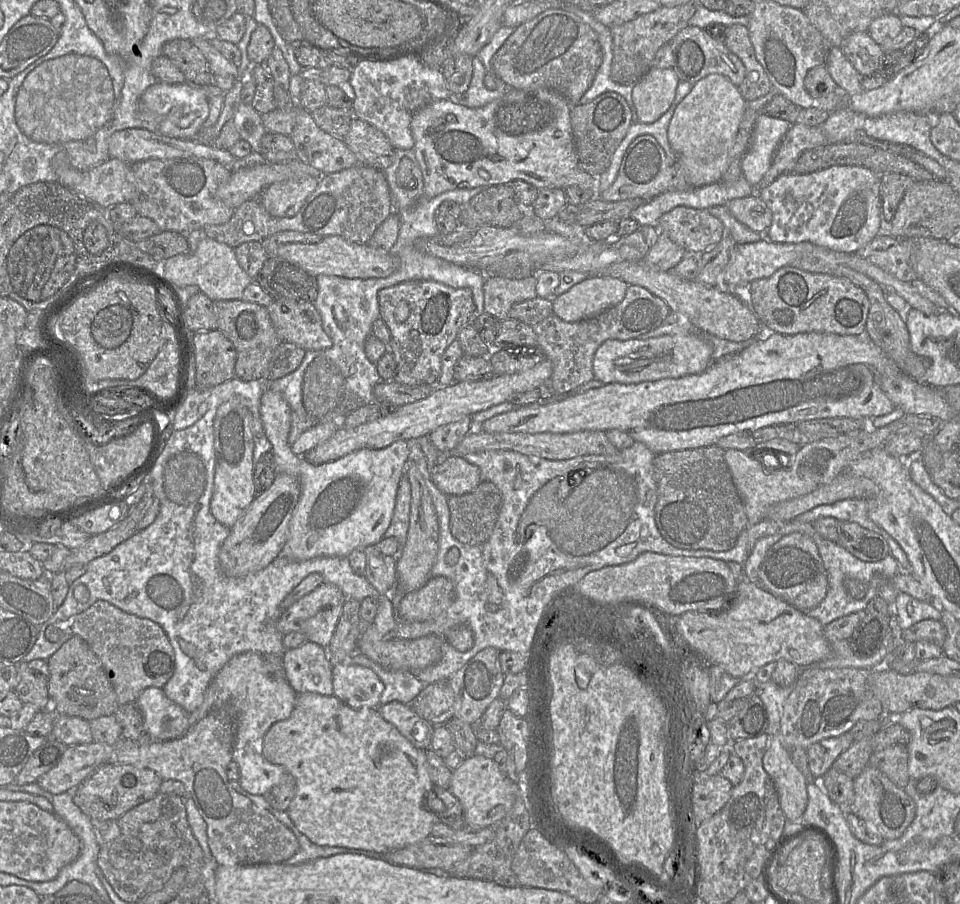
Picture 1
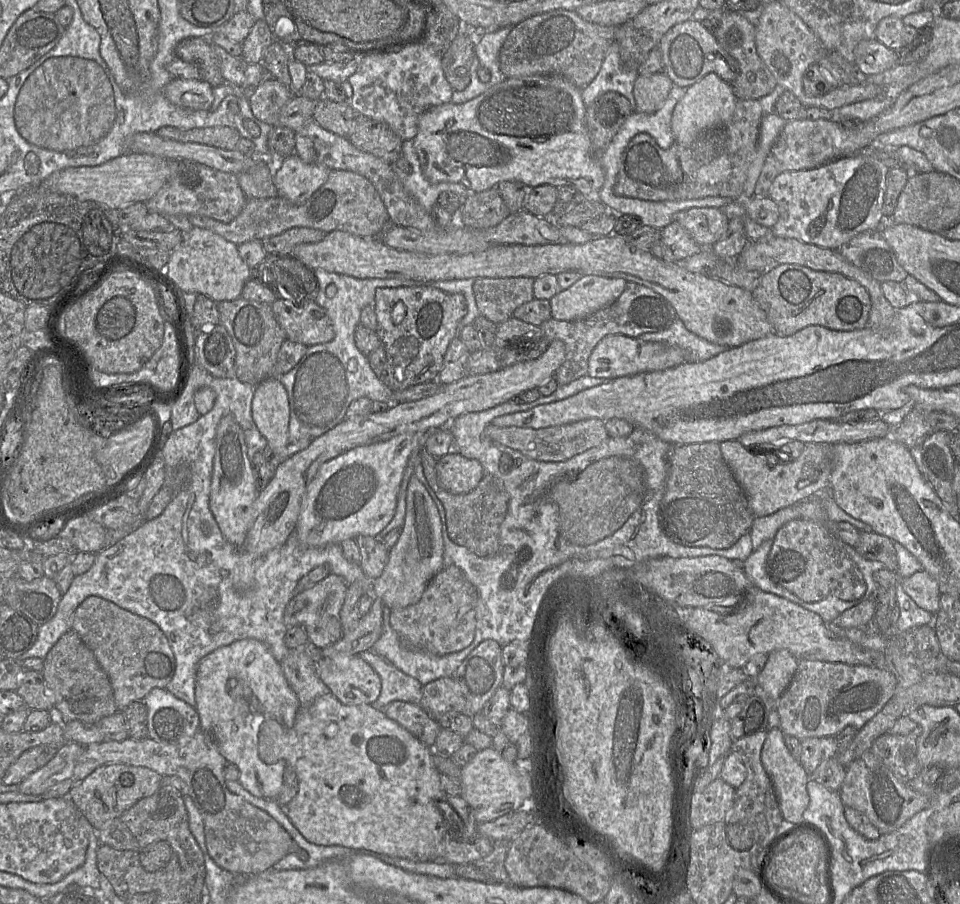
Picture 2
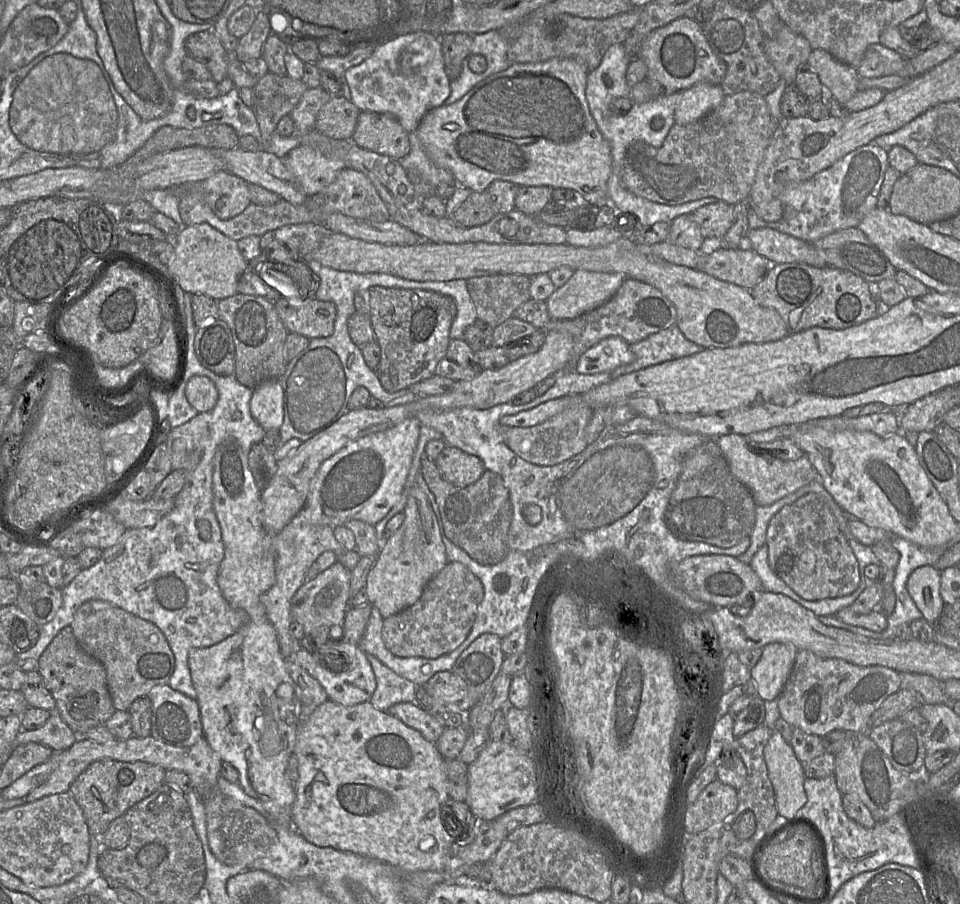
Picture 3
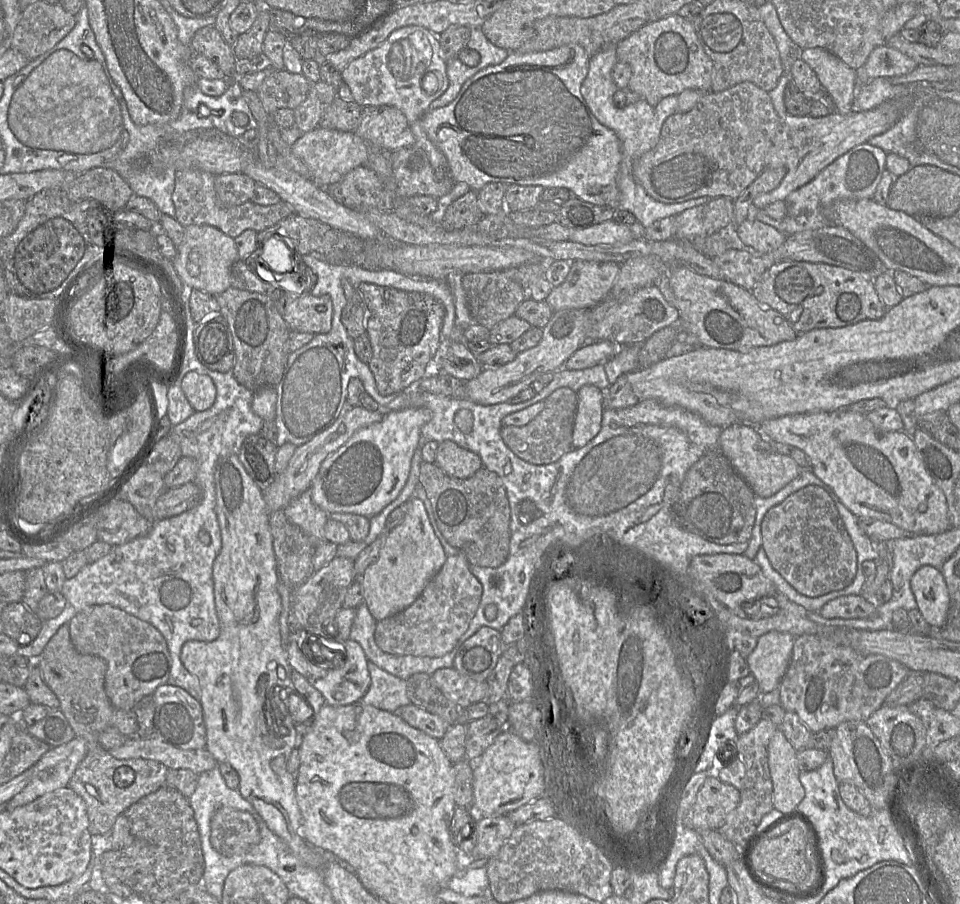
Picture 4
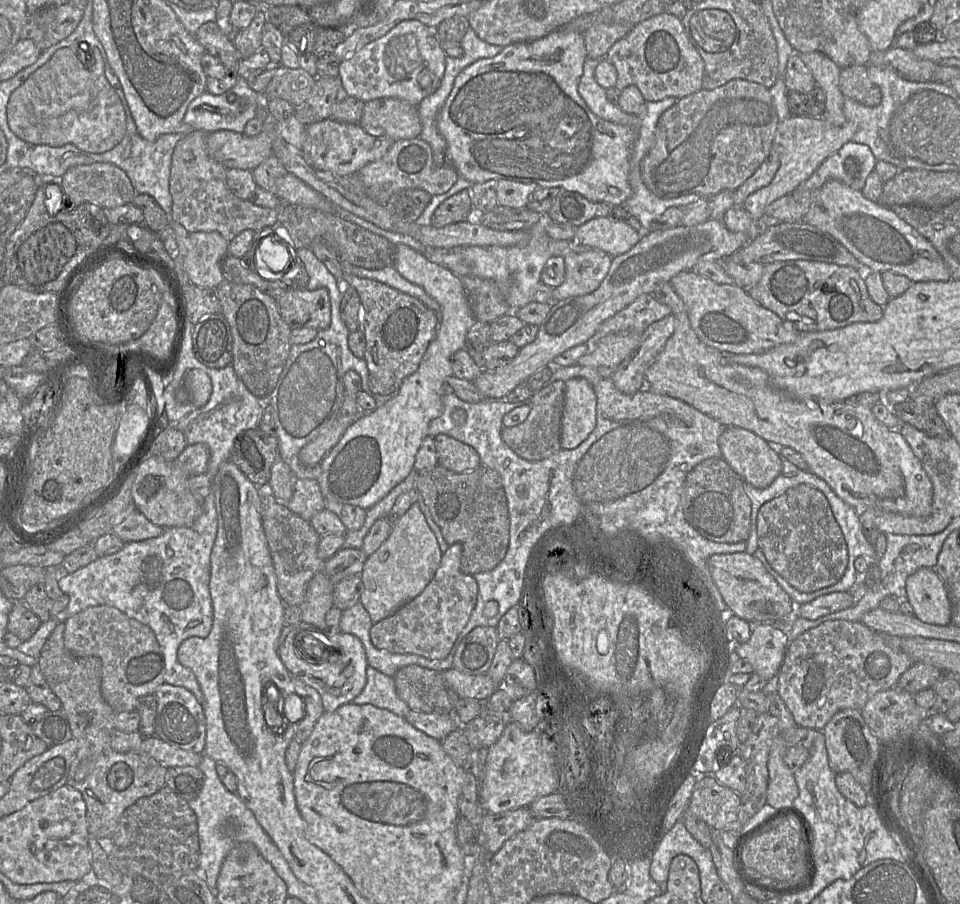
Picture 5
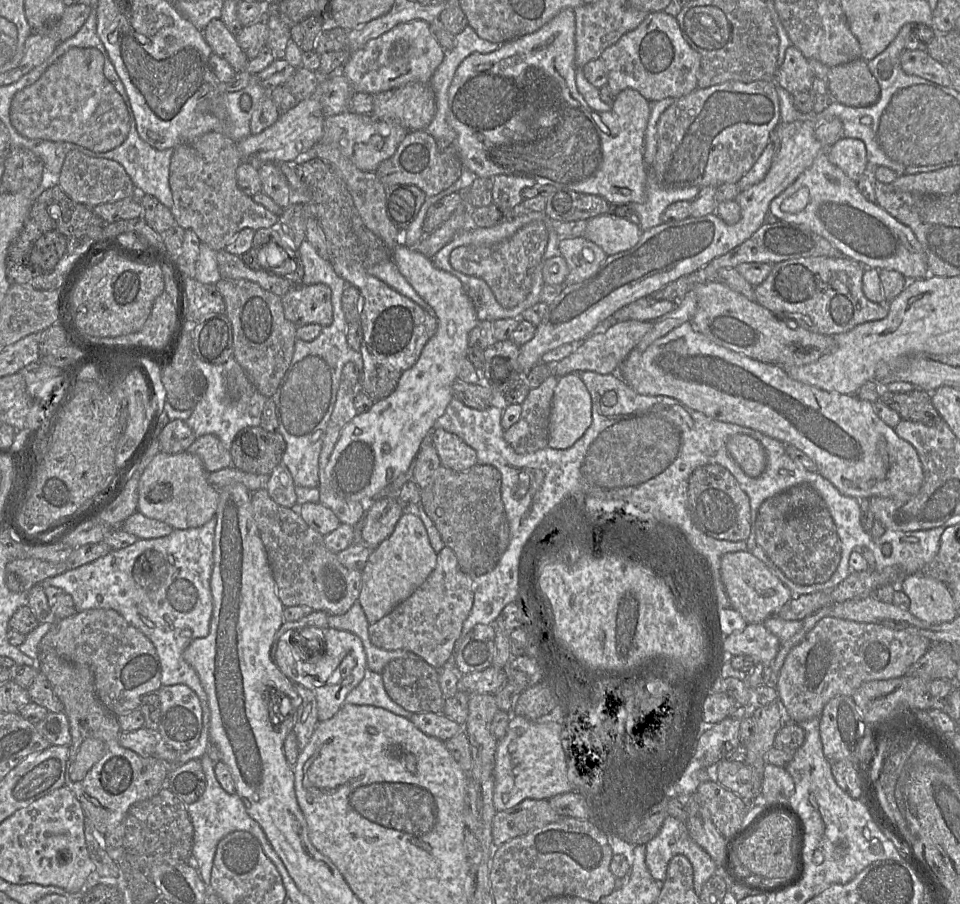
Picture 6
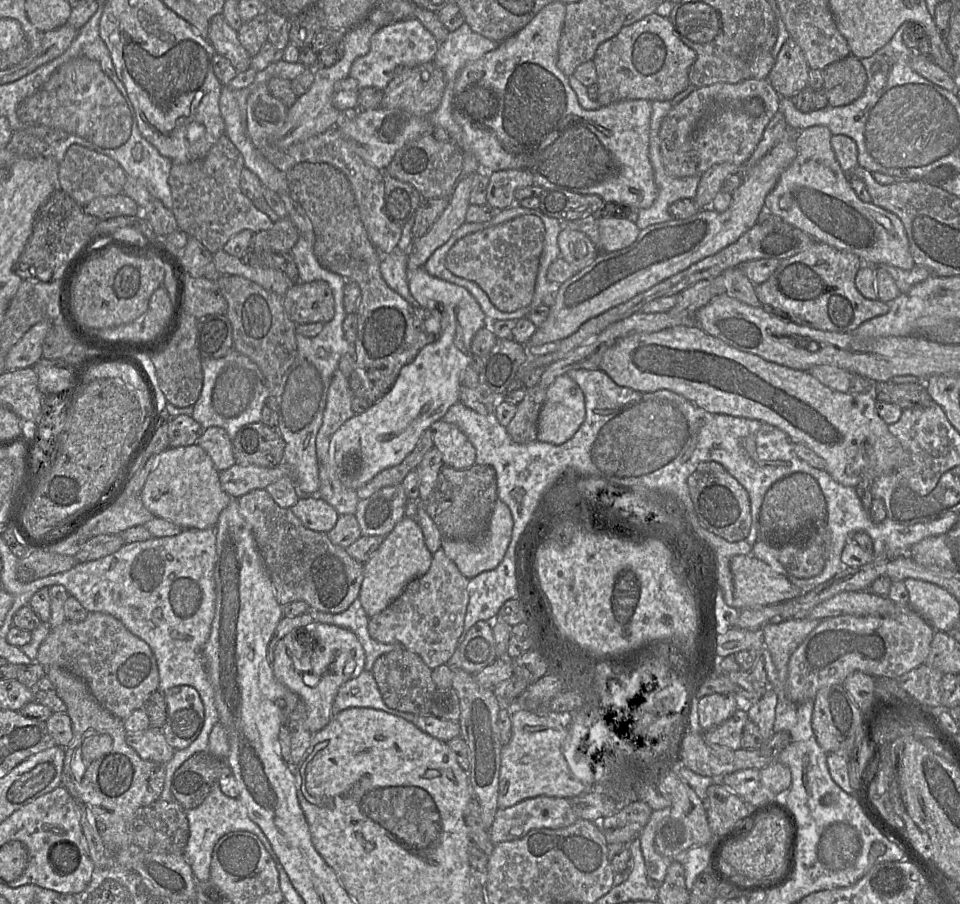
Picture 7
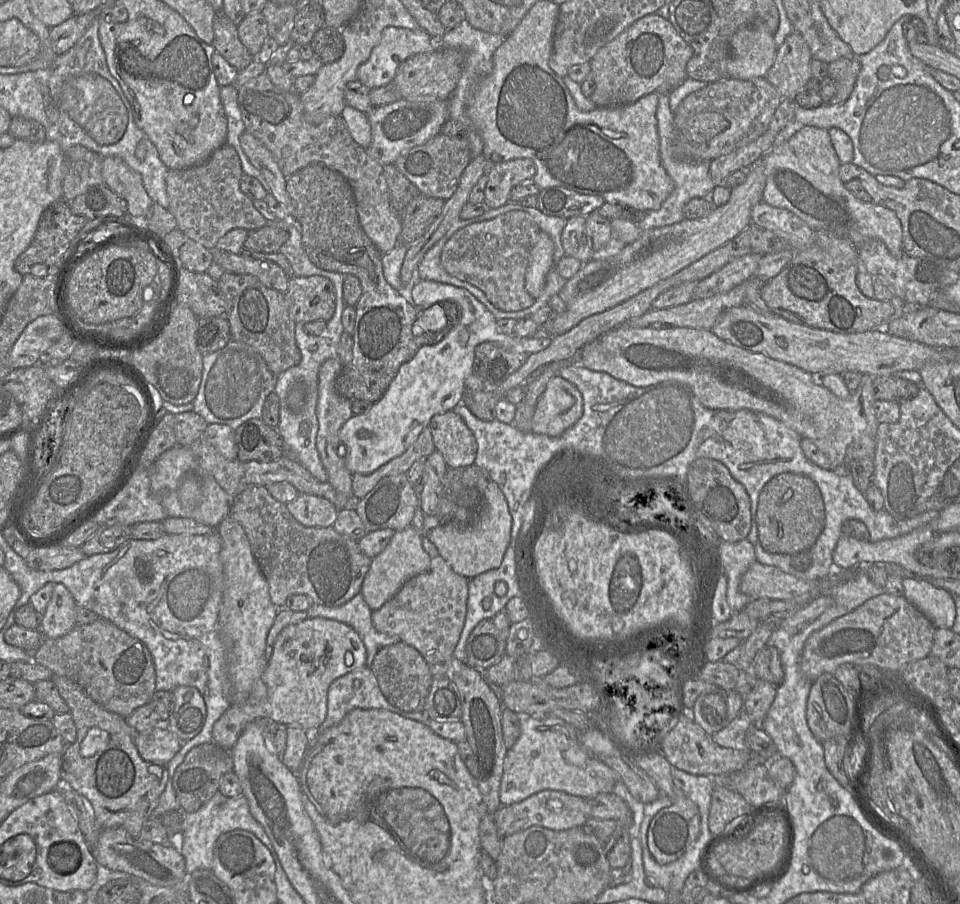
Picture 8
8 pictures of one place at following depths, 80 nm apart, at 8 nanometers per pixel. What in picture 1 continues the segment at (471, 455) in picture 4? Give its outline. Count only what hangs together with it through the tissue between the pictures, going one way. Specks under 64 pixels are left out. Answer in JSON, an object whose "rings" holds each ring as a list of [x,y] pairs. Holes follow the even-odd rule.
{"rings":[[[442,455],[431,479],[443,494],[457,496],[472,492],[482,482],[482,473],[463,456]]]}

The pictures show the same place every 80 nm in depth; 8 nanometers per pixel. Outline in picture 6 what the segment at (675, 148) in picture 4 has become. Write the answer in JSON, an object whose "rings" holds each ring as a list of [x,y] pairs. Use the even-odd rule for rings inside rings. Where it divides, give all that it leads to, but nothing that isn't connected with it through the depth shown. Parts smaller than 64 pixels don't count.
{"rings":[[[726,81],[705,89],[697,88],[681,97],[666,109],[657,123],[657,152],[653,169],[658,185],[665,190],[677,190],[696,186],[719,187],[735,183],[753,167],[764,151],[771,132],[780,119],[780,101],[775,82],[754,81],[743,83]]]}

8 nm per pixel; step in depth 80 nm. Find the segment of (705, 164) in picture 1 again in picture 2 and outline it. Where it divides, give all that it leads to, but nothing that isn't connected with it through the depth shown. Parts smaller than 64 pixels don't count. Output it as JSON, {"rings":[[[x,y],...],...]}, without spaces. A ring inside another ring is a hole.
{"rings":[[[710,73],[686,89],[684,96],[674,107],[671,129],[674,140],[684,147],[691,146],[702,134],[715,128],[723,128],[732,118],[737,102],[731,84],[717,74]]]}

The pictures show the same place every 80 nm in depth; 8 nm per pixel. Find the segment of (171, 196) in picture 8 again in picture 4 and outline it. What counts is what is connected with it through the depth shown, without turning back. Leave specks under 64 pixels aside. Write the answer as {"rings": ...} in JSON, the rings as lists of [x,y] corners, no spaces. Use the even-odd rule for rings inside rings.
{"rings":[[[178,169],[176,171],[172,201],[175,208],[175,219],[182,226],[206,224],[219,229],[234,239],[245,230],[251,229],[260,232],[295,213],[293,208],[282,200],[269,206],[247,201],[241,205],[223,207],[215,192],[215,176],[198,169]]]}

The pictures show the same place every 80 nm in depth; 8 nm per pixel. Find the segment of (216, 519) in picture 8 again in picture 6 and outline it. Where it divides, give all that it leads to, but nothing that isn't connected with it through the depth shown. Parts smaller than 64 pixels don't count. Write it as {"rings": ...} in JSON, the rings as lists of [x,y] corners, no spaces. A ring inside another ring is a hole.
{"rings":[[[187,451],[167,454],[159,452],[143,471],[138,484],[137,510],[144,516],[162,521],[173,529],[196,528],[204,525],[215,517],[219,502],[219,492],[207,481],[208,473],[201,459]]]}

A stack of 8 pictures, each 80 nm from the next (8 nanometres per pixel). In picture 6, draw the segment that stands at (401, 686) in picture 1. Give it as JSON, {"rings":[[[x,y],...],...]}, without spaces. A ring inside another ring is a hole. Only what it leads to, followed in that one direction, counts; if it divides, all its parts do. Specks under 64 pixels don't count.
{"rings":[[[368,668],[359,685],[346,696],[345,704],[380,707],[407,719],[414,714],[395,703],[385,690],[381,674]]]}

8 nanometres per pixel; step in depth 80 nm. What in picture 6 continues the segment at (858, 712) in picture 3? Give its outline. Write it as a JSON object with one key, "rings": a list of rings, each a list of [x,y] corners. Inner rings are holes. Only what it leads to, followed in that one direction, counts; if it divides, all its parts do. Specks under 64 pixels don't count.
{"rings":[[[825,617],[787,655],[776,686],[778,696],[791,721],[820,717],[824,706],[836,695],[852,696],[865,682],[905,675],[931,645],[928,638],[880,624]]]}

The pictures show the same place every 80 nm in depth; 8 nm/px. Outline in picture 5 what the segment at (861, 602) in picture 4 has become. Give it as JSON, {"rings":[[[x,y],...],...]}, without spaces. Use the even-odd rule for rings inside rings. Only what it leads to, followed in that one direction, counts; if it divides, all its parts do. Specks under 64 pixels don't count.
{"rings":[[[832,592],[822,595],[811,602],[796,605],[796,614],[800,617],[815,620],[822,616],[847,609],[855,602],[851,592]]]}

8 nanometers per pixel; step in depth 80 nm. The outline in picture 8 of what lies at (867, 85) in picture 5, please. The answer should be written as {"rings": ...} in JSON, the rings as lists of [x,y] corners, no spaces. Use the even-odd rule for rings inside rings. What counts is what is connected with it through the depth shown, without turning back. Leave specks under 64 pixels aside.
{"rings":[[[857,56],[841,58],[828,65],[828,73],[836,86],[836,93],[830,104],[843,104],[851,95],[861,68]]]}

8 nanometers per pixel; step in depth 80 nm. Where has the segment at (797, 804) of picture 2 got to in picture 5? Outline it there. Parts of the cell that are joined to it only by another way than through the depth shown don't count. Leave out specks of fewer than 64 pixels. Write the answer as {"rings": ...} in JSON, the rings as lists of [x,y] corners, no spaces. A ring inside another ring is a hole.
{"rings":[[[781,733],[775,739],[768,760],[767,804],[781,812],[794,806],[799,789],[794,772],[784,762],[788,746]]]}

